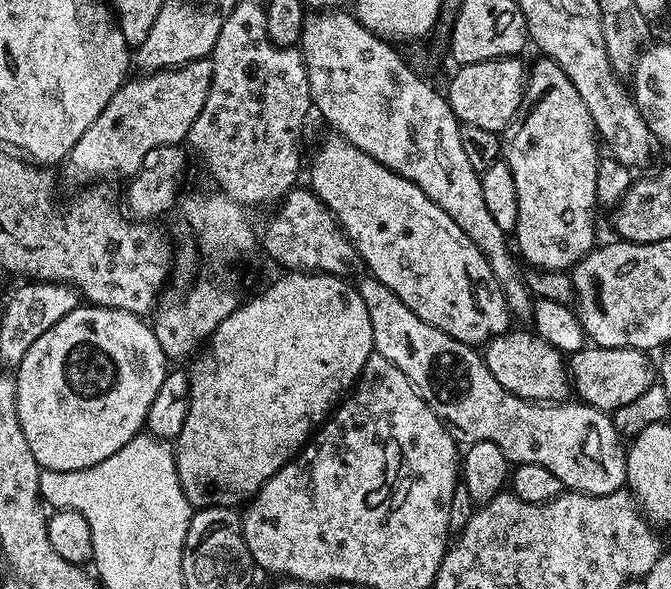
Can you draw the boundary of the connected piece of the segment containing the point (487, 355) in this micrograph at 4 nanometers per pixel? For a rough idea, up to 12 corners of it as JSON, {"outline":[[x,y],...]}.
{"outline":[[535,331],[489,340],[486,366],[523,400],[570,392],[565,353]]}

